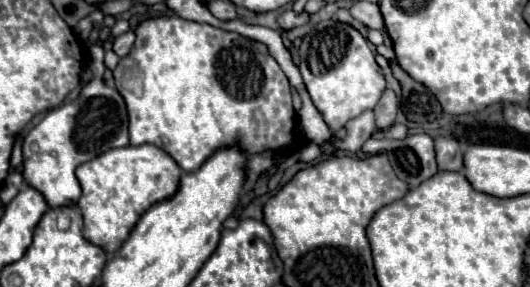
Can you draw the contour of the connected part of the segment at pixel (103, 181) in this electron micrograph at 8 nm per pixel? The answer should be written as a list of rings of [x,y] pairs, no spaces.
[[[143,144],[115,148],[99,158],[93,158],[91,162],[85,162],[77,170],[77,178],[83,188],[83,194],[77,202],[85,220],[83,236],[105,252],[117,252],[141,214],[153,204],[169,200],[177,192],[181,168],[161,148]]]

